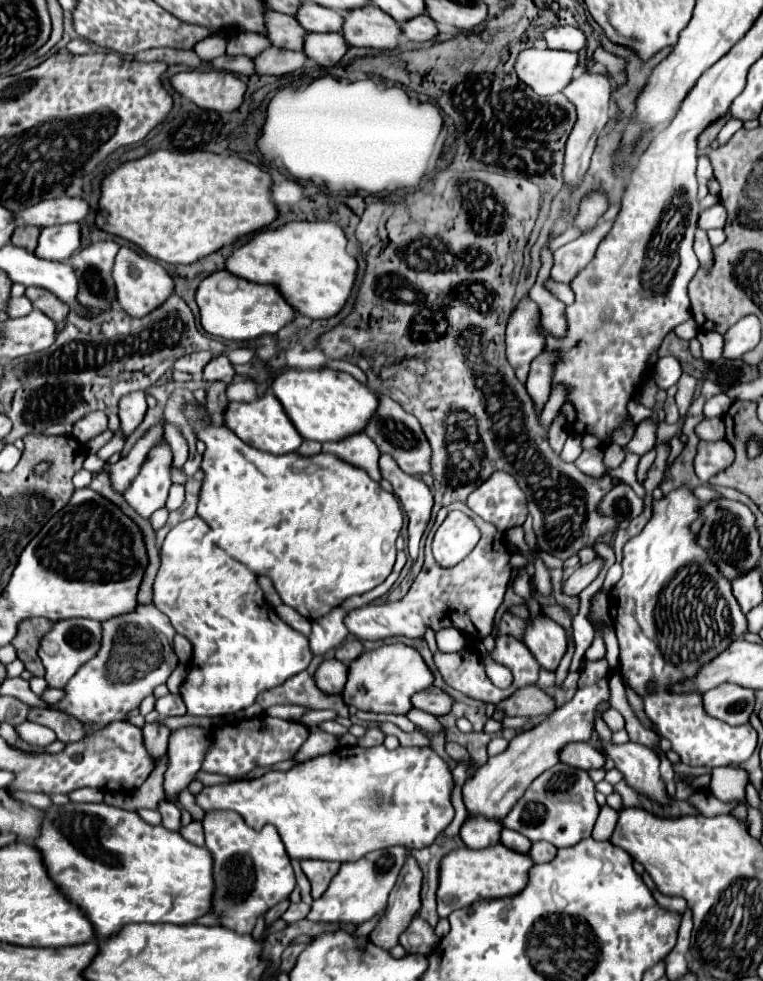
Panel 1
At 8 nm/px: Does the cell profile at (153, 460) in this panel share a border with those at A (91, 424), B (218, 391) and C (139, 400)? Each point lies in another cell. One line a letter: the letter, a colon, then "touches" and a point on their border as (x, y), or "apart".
A: apart
B: apart
C: apart

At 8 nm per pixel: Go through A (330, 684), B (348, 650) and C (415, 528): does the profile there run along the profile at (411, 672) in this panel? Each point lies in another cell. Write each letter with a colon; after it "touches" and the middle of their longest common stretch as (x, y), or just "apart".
A: touches (346, 681)
B: touches (357, 658)
C: apart

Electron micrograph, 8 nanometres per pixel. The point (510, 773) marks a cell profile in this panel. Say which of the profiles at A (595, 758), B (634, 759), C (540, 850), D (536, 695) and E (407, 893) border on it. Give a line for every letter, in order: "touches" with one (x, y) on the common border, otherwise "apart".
A: touches (570, 743)
B: touches (595, 721)
C: apart
D: touches (548, 715)
E: apart

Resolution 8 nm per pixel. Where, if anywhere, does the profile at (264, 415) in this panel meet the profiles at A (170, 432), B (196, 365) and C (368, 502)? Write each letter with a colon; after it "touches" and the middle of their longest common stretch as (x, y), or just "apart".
A: apart
B: apart
C: touches (254, 447)

